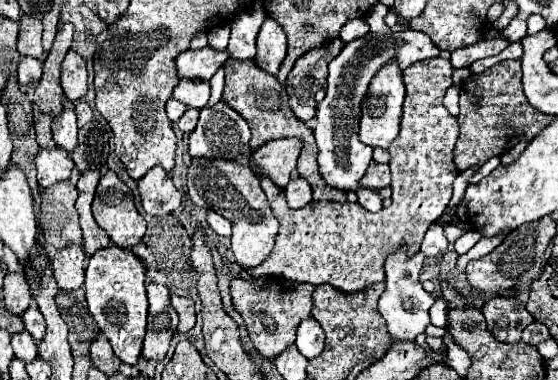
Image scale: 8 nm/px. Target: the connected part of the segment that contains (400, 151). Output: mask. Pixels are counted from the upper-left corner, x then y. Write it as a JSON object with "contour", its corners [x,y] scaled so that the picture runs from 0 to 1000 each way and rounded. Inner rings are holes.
{"contour":[[[789,147],[746,163],[724,184],[728,263],[717,353],[695,384],[703,411],[703,542],[685,547],[674,563],[627,532],[559,532],[541,553],[520,553],[509,500],[498,495],[466,442],[455,442],[502,600],[487,668],[473,695],[441,716],[459,732],[509,726],[516,737],[552,747],[588,742],[613,768],[642,768],[688,737],[685,700],[703,658],[728,642],[731,668],[746,668],[767,595],[799,553],[810,521],[810,479],[821,453],[810,426],[810,395],[824,337],[817,311],[803,300],[792,274],[799,237],[810,226],[810,189],[814,179],[806,158]]]}

